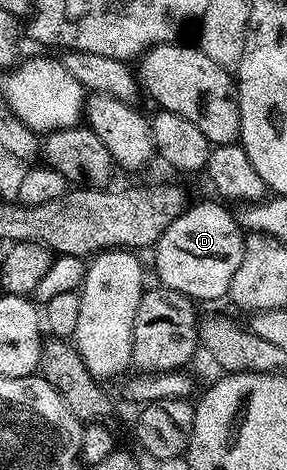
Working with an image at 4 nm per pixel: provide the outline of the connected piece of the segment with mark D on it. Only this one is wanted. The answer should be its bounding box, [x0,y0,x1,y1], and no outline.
[152,201,245,303]

